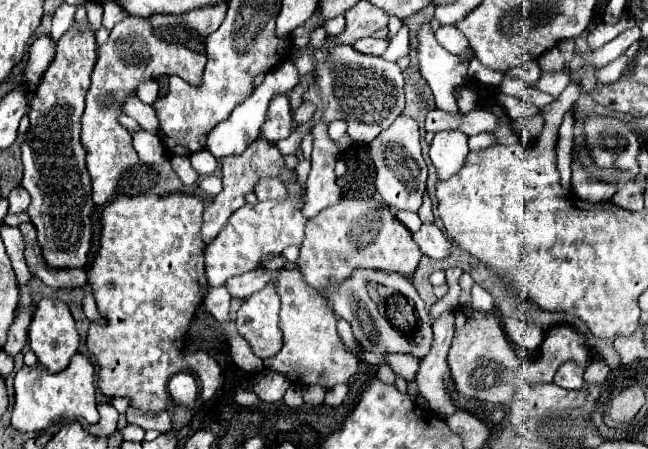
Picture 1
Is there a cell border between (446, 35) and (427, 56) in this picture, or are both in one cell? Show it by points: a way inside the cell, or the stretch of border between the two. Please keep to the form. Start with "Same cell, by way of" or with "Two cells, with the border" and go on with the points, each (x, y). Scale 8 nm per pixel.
Two cells, with the border (435, 32), (435, 38), (437, 42), (441, 44), (446, 50), (448, 50), (448, 52), (457, 55)

